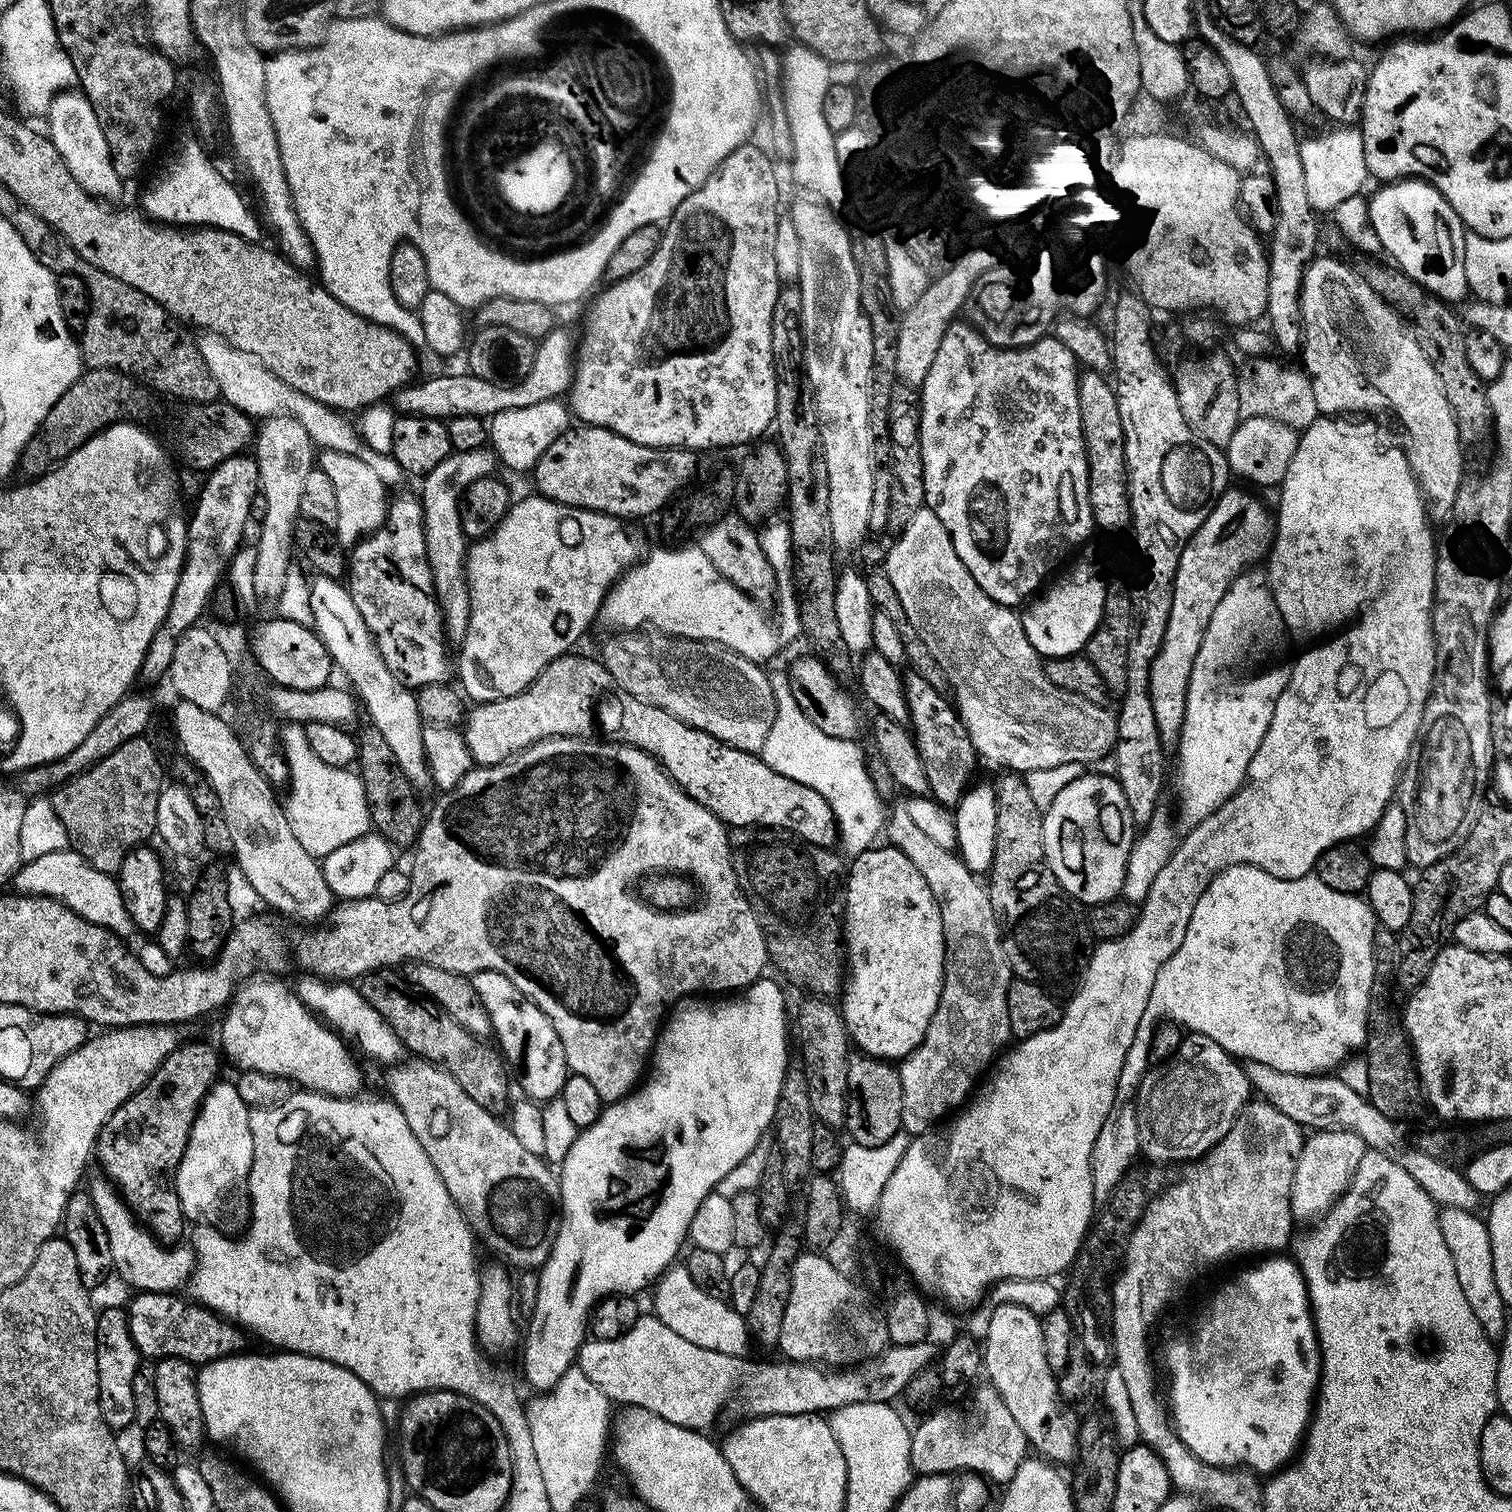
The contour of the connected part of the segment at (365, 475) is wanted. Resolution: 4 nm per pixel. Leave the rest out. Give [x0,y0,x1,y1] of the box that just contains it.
[316,449,388,550]

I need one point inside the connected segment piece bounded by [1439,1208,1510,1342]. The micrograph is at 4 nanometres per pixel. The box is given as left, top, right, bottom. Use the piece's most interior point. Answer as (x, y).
(1467, 1238)

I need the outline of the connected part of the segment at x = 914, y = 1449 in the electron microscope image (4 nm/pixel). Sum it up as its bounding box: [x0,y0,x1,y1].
[910,1382,1030,1482]

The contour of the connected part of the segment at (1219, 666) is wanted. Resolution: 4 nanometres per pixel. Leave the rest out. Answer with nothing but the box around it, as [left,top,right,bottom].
[1176,570,1289,831]

